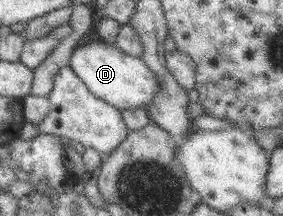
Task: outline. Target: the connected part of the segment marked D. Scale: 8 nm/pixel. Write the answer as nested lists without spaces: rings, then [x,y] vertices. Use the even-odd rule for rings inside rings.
[[[99,40],[85,42],[72,51],[68,65],[91,94],[120,111],[146,108],[158,92],[158,79],[149,66],[140,57],[124,54],[113,44],[108,46]]]

